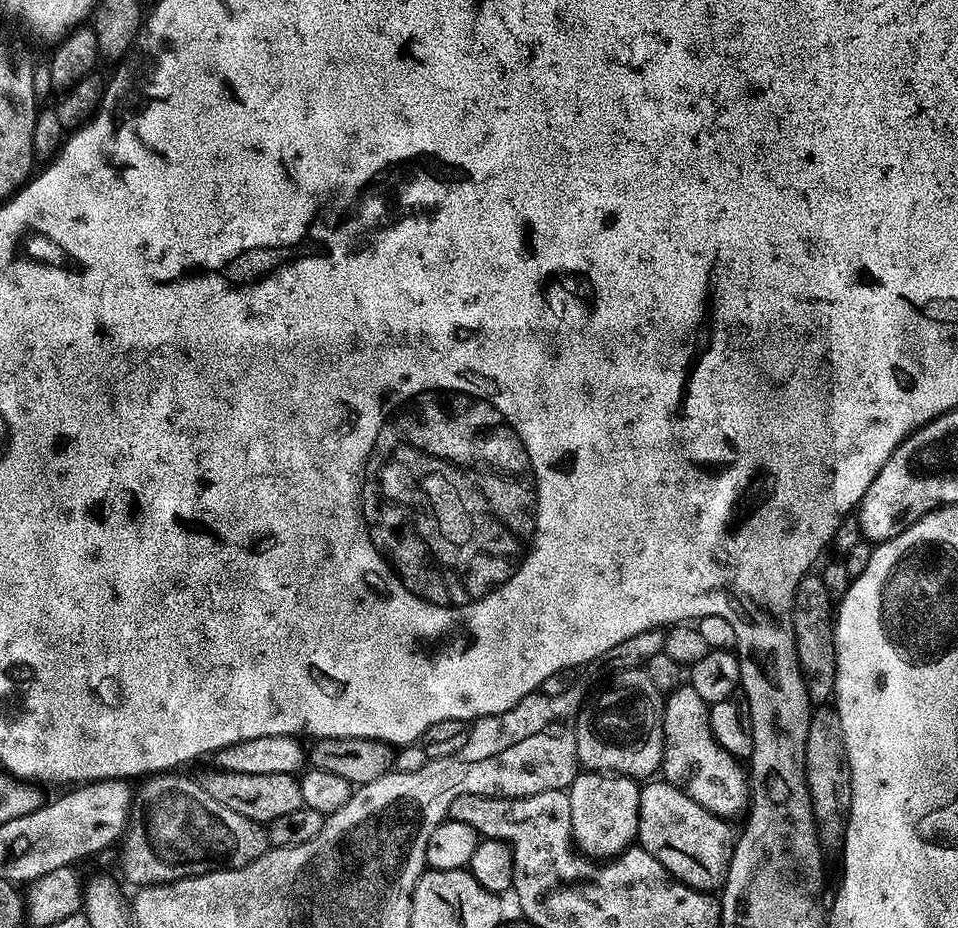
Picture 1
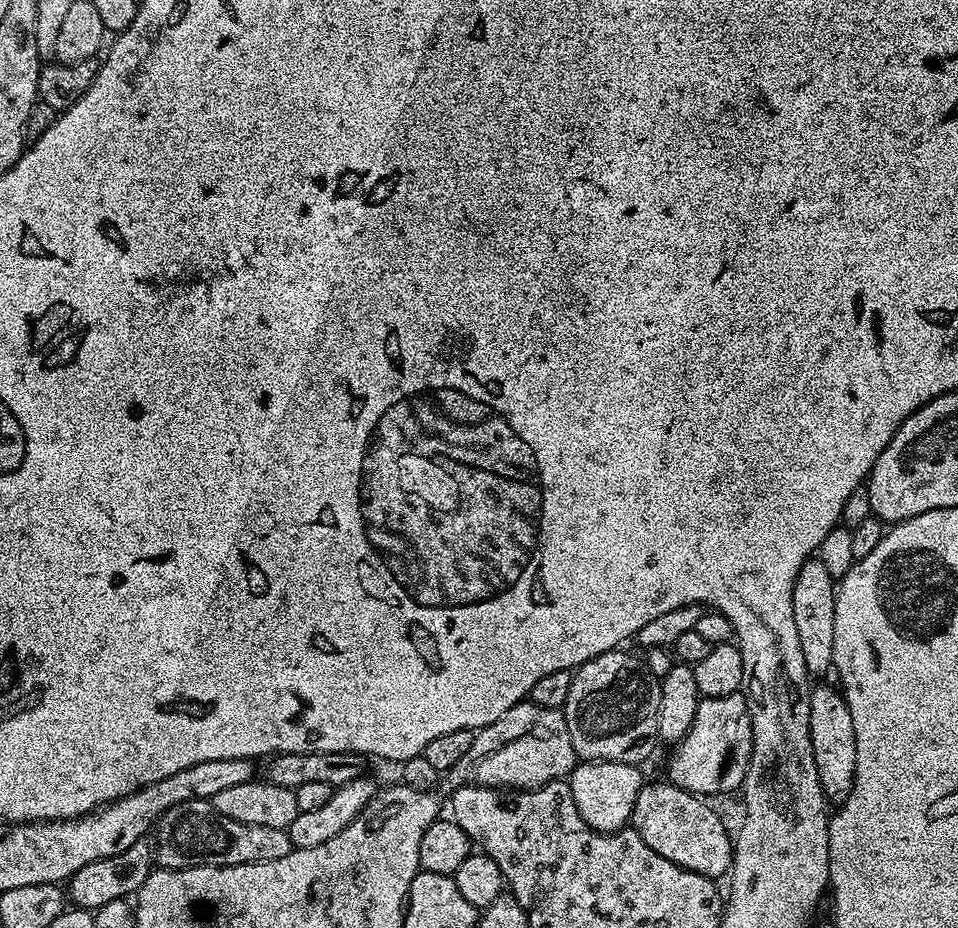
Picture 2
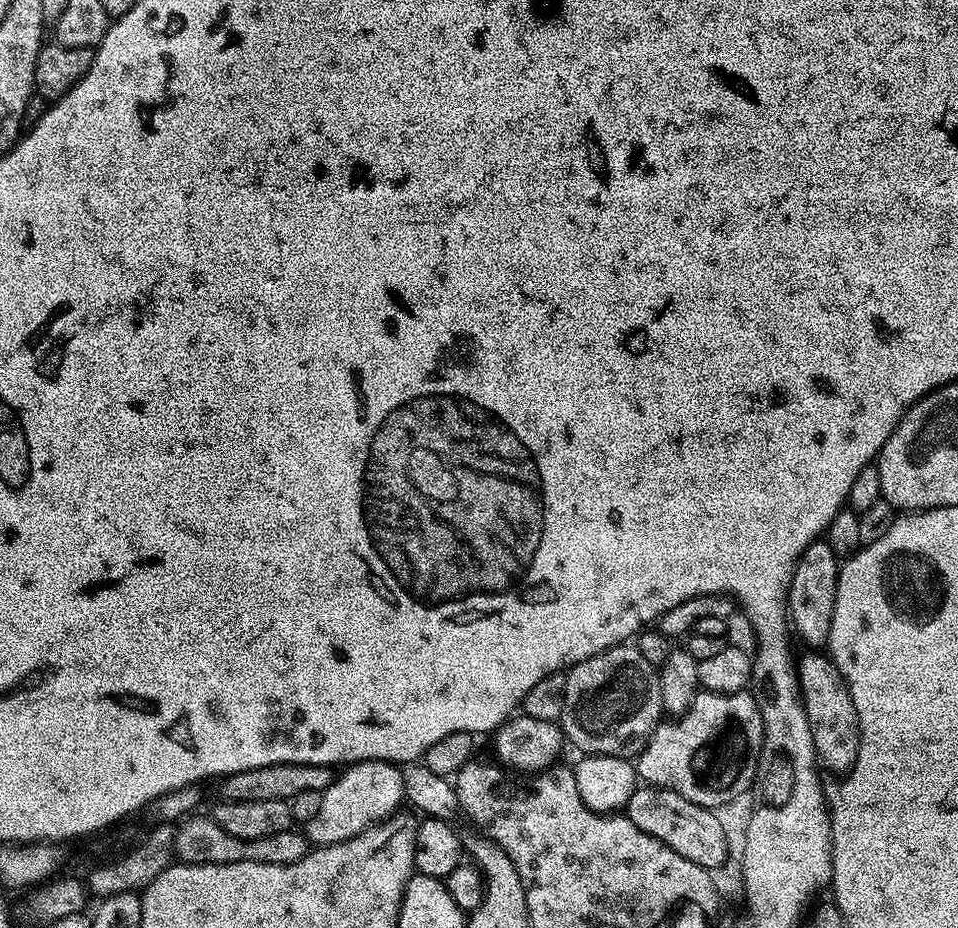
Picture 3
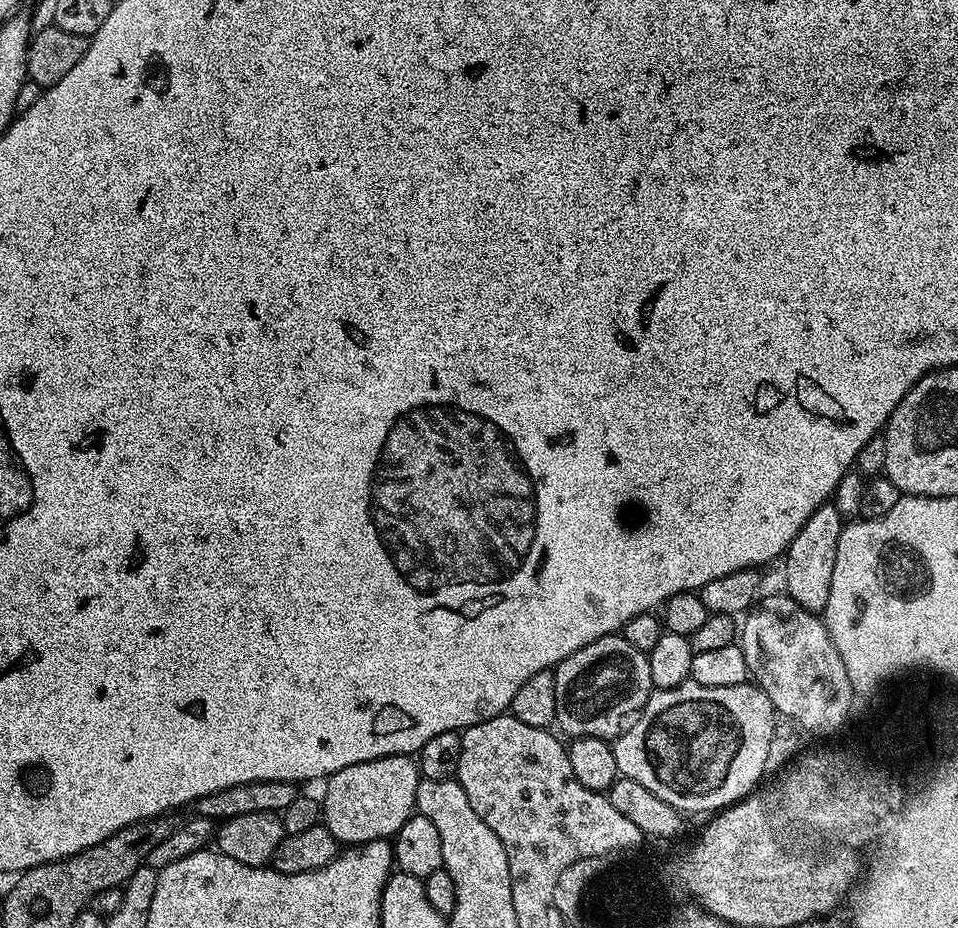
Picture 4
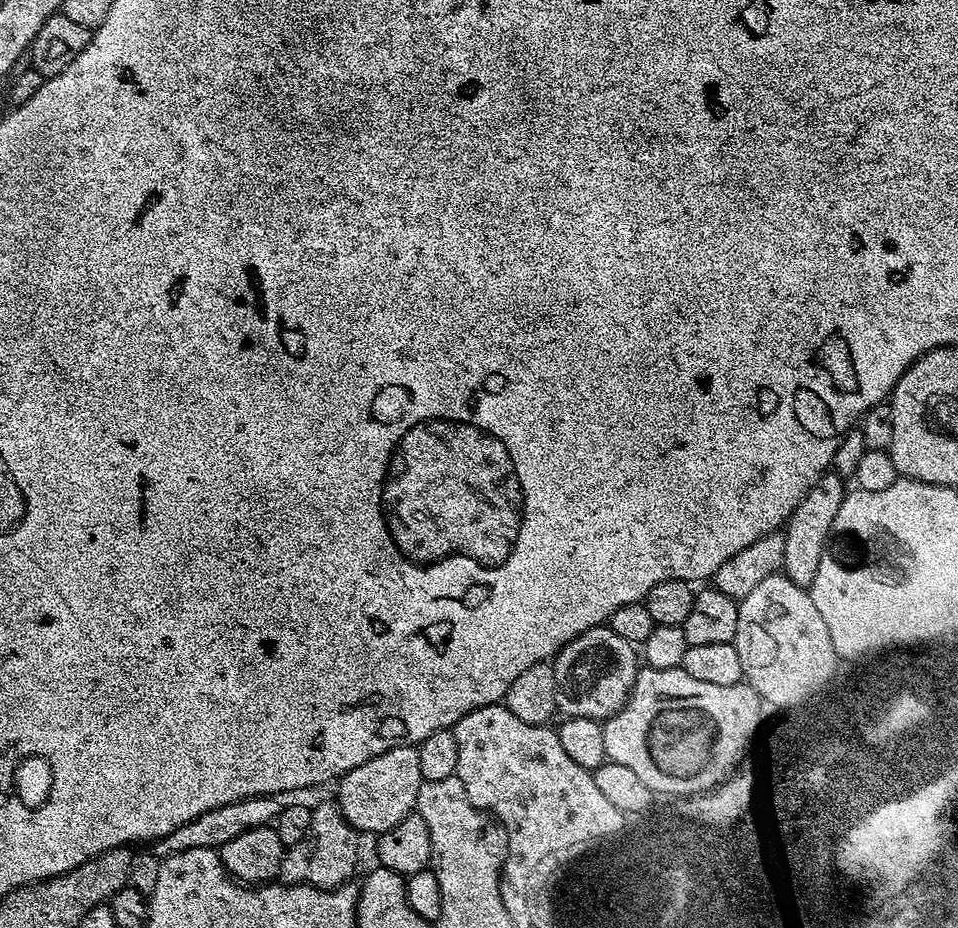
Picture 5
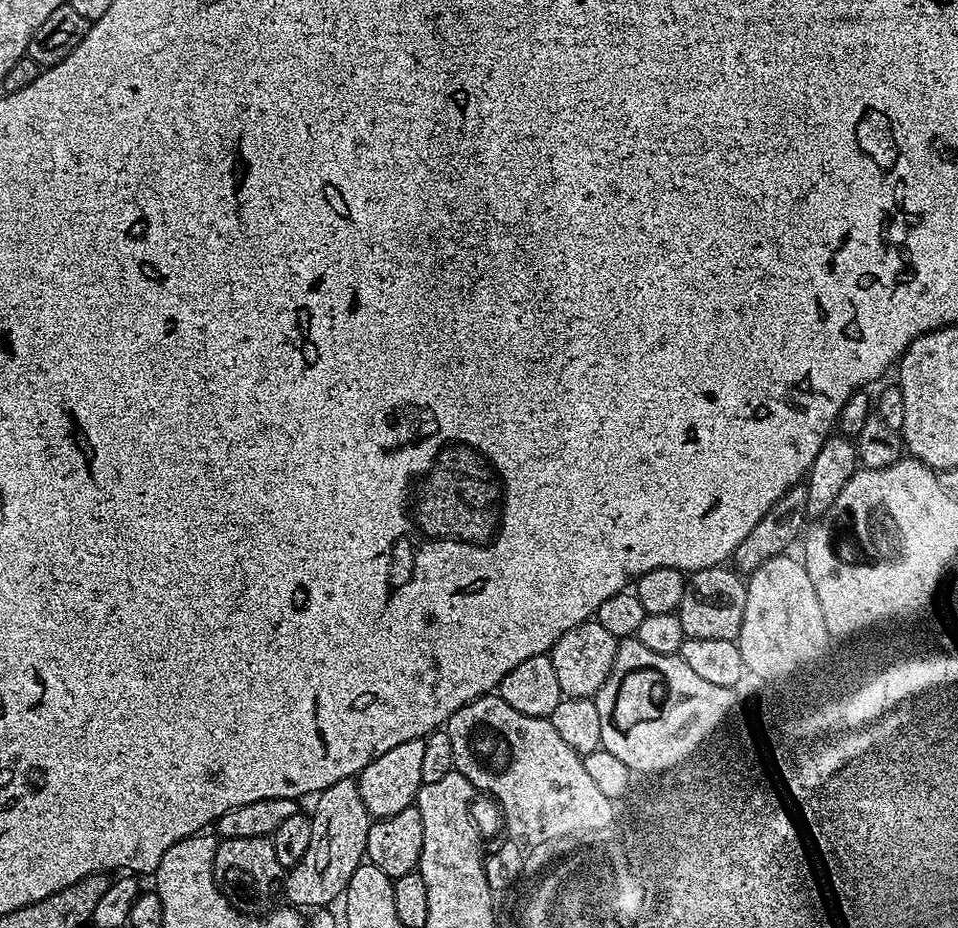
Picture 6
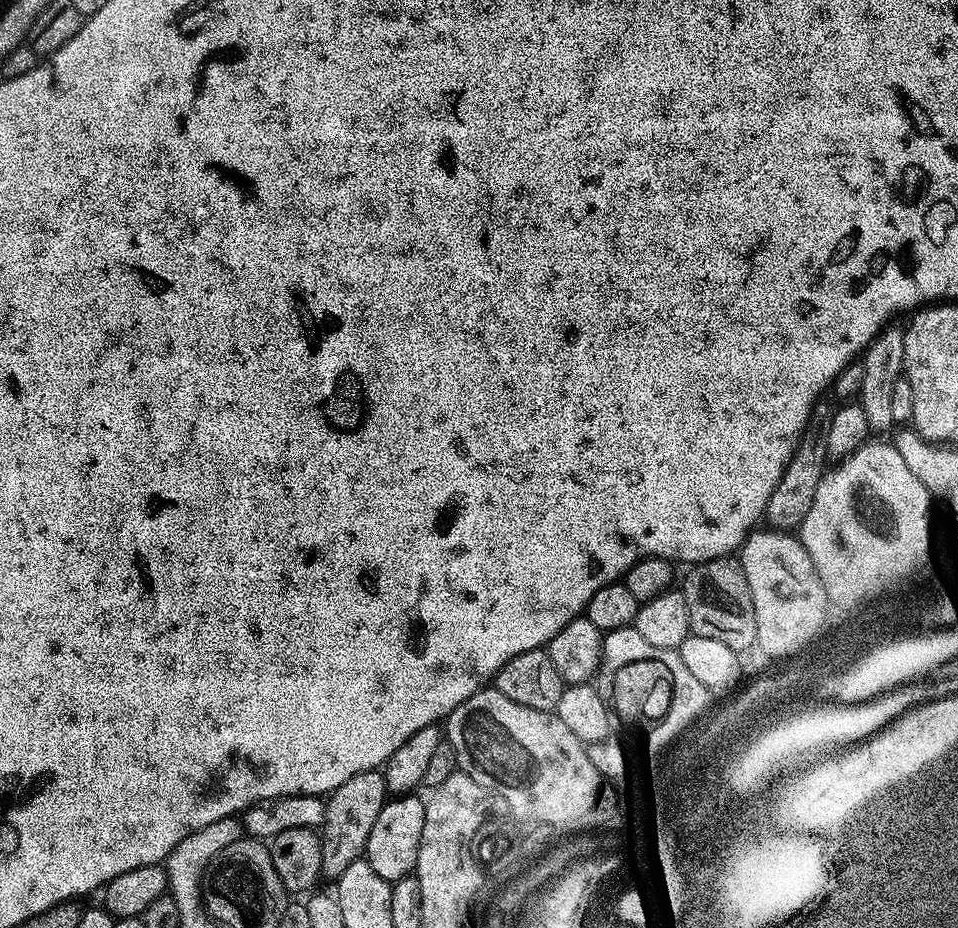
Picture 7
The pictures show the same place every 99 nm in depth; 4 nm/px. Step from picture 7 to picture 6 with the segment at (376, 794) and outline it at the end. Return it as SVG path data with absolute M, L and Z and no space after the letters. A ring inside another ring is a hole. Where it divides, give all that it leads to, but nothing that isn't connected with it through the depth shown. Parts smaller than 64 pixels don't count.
M355 779L334 782L334 786L319 793L315 800L316 809L310 812L310 846L306 854L302 854L302 862L287 869L282 885L283 899L300 910L328 908L343 897L350 878L354 878L354 870L365 863L368 831L372 825Z

